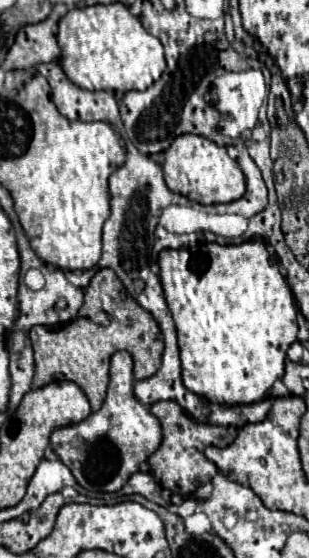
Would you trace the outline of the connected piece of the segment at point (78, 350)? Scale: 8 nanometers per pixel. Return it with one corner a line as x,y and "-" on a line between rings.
98,269
84,289
84,305
78,315
68,323
38,325
30,329
30,341
34,347
34,383
32,389
48,385
52,381
74,381
88,397
92,411
98,411
109,383
109,363
112,353
128,351
132,355
134,378
152,377
162,361
164,337
158,323
146,313
132,295
124,289
122,281
112,269

